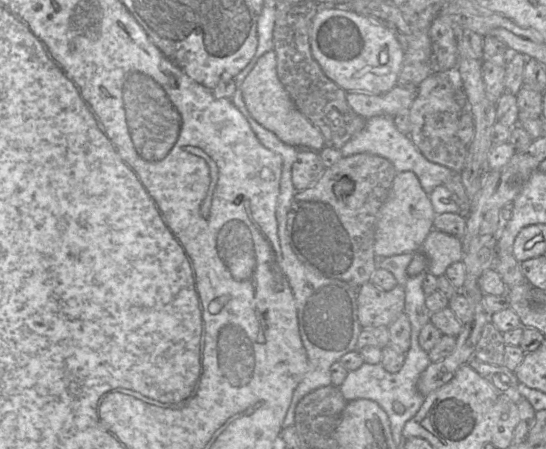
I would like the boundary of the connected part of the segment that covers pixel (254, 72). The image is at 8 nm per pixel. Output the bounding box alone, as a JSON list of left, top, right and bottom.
[242,50,324,151]

